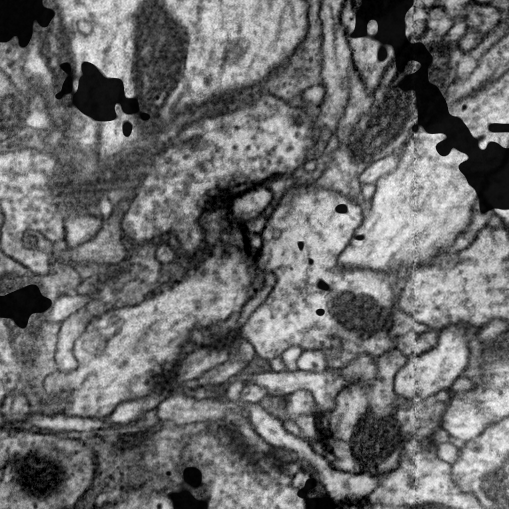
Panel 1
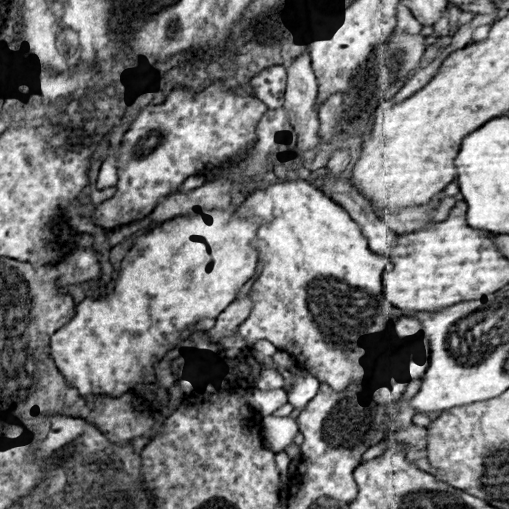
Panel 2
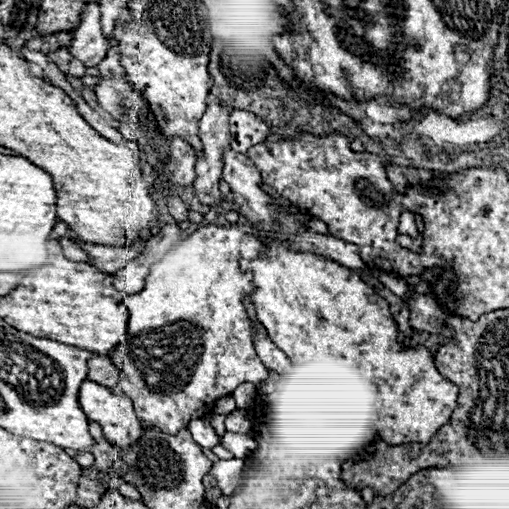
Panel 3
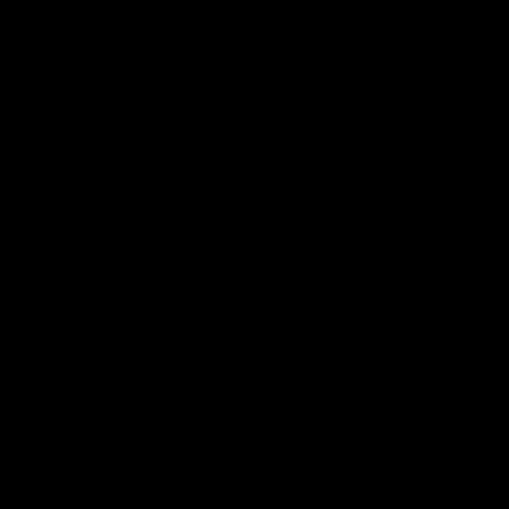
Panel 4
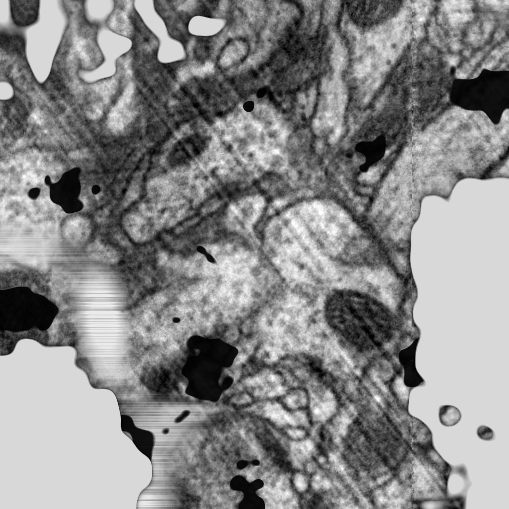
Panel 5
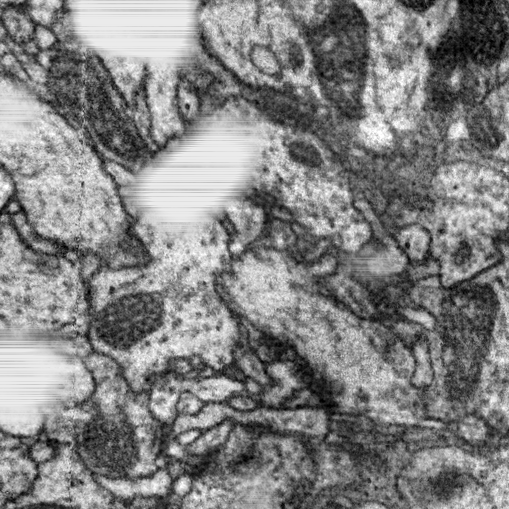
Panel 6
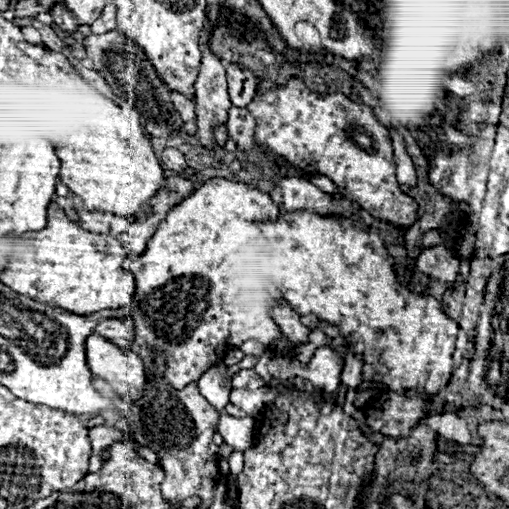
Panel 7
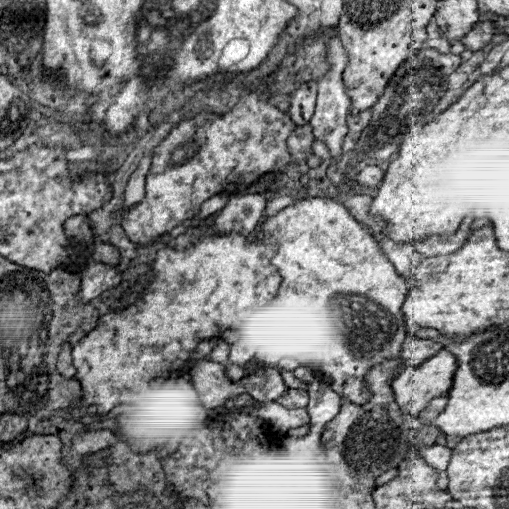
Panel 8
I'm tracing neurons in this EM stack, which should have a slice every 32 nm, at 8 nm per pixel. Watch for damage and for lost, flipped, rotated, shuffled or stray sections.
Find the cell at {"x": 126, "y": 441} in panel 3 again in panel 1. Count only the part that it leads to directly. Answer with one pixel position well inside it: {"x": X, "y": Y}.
{"x": 428, "y": 374}

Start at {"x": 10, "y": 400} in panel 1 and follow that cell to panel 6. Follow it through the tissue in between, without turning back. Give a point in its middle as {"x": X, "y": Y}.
{"x": 471, "y": 429}

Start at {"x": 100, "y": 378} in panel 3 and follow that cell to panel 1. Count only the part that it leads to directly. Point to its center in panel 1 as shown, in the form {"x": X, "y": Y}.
{"x": 414, "y": 343}

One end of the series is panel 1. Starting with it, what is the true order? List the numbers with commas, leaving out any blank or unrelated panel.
1, 6, 5, 8, 7, 2, 3

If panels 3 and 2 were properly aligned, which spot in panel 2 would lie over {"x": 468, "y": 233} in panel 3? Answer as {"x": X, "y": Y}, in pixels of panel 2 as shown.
{"x": 44, "y": 182}

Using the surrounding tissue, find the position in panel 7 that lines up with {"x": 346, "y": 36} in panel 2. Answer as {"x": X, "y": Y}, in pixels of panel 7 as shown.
{"x": 166, "y": 36}

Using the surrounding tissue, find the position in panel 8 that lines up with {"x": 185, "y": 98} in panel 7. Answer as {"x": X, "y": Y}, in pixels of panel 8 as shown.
{"x": 357, "y": 117}

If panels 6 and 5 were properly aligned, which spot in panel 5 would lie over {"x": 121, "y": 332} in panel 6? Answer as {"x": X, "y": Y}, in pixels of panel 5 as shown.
{"x": 366, "y": 331}

